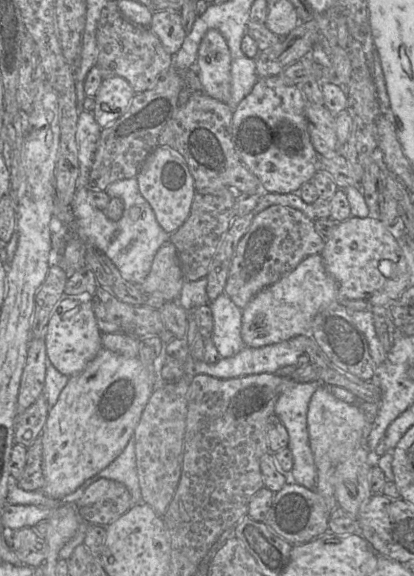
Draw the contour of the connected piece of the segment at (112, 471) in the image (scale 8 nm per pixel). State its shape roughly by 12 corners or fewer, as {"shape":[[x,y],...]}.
{"shape":[[133,436],[111,464],[86,481],[124,484],[132,505],[142,502]]}

